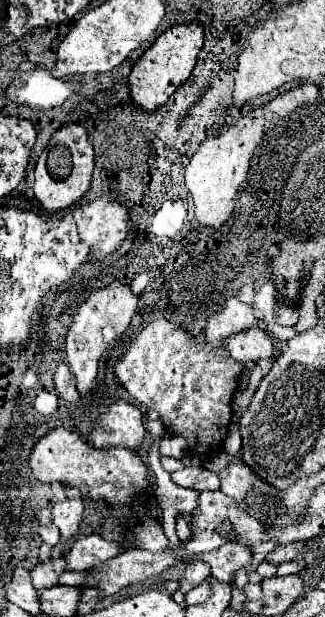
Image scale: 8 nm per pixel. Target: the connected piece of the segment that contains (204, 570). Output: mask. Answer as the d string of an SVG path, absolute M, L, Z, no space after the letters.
M196 559L196 561L192 561L192 563L186 565L184 577L188 581L192 581L194 585L200 585L208 575L210 575L210 565L206 561L202 561L202 559Z

